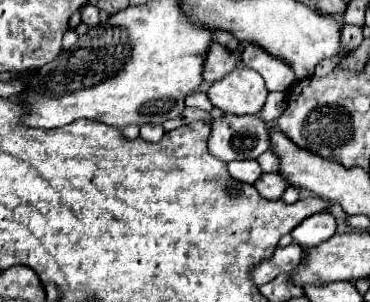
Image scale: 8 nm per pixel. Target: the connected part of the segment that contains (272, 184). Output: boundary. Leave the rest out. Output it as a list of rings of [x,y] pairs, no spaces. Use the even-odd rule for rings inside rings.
[[[263,173],[255,183],[255,189],[263,199],[279,199],[287,187],[289,185],[285,183],[285,179],[275,173]]]

